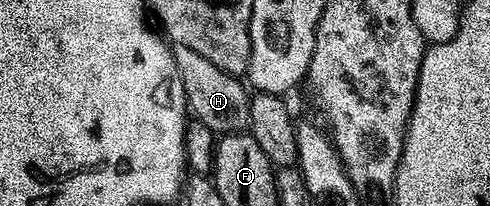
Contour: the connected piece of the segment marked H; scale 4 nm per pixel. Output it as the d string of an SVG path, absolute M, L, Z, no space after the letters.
M173 45L171 51L180 73L191 117L206 124L206 128L210 128L217 136L243 131L248 124L249 87L237 75L222 72L222 68L210 64L206 56L198 56L194 48Z

